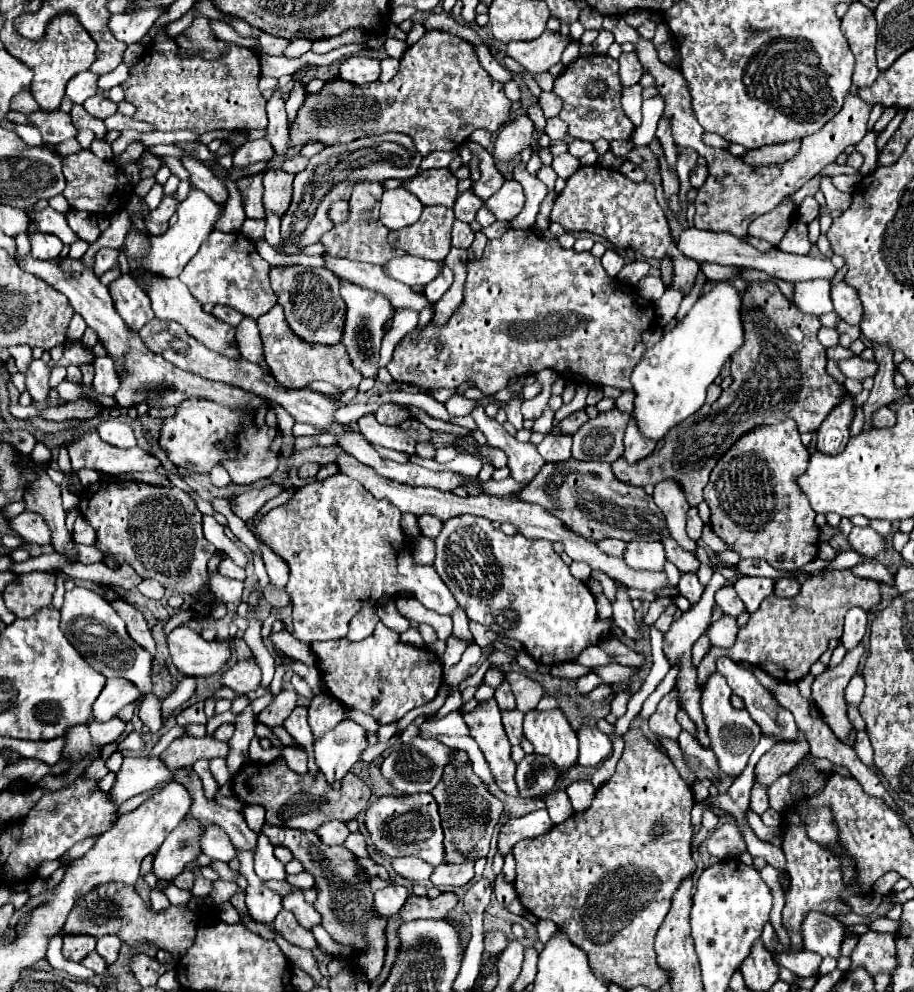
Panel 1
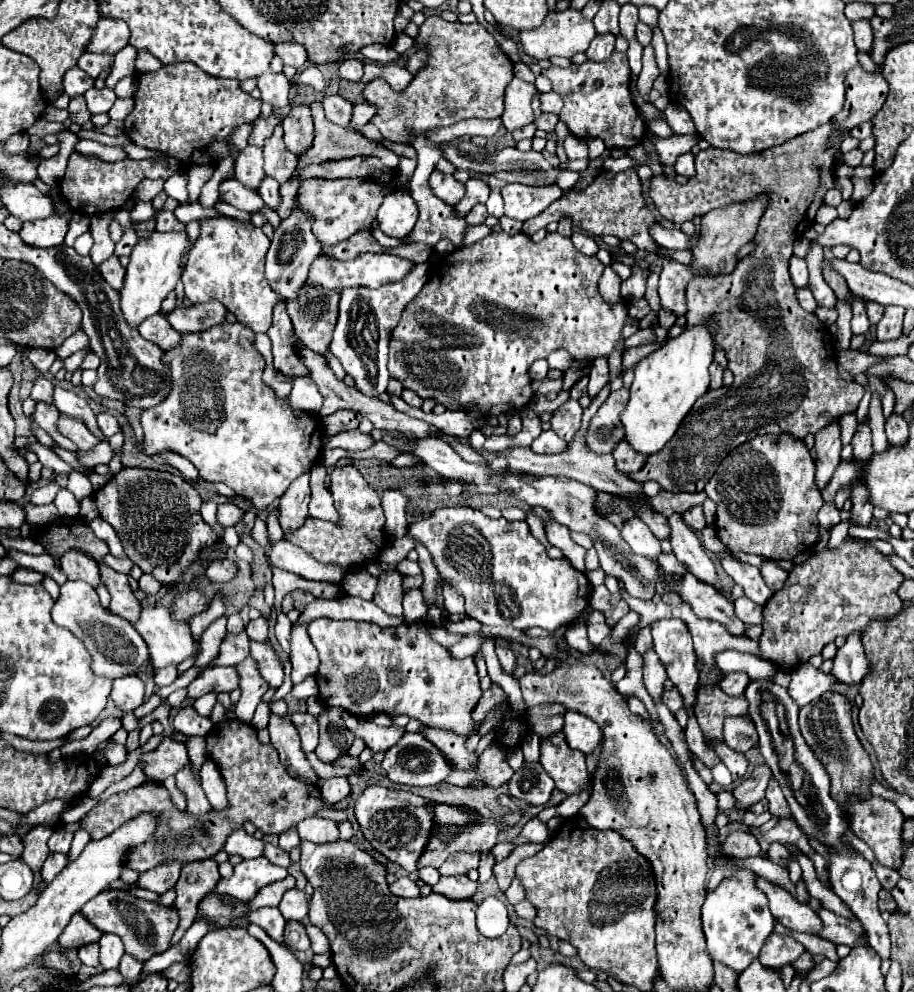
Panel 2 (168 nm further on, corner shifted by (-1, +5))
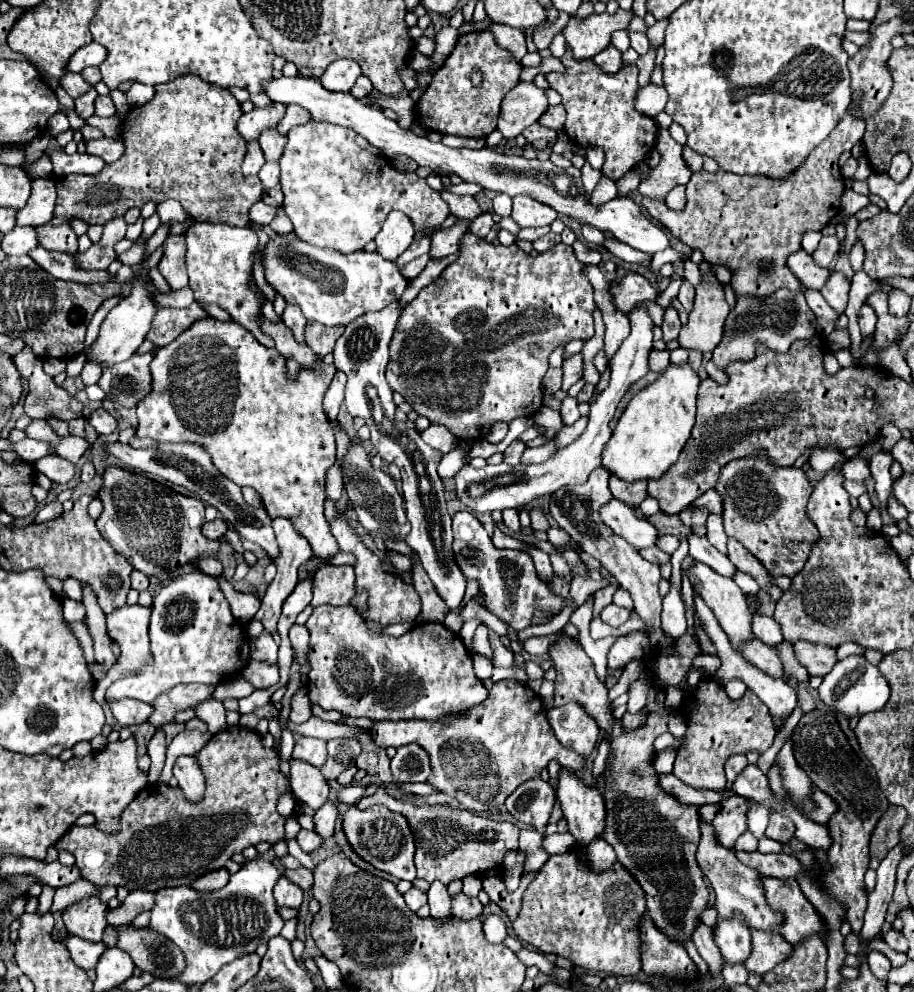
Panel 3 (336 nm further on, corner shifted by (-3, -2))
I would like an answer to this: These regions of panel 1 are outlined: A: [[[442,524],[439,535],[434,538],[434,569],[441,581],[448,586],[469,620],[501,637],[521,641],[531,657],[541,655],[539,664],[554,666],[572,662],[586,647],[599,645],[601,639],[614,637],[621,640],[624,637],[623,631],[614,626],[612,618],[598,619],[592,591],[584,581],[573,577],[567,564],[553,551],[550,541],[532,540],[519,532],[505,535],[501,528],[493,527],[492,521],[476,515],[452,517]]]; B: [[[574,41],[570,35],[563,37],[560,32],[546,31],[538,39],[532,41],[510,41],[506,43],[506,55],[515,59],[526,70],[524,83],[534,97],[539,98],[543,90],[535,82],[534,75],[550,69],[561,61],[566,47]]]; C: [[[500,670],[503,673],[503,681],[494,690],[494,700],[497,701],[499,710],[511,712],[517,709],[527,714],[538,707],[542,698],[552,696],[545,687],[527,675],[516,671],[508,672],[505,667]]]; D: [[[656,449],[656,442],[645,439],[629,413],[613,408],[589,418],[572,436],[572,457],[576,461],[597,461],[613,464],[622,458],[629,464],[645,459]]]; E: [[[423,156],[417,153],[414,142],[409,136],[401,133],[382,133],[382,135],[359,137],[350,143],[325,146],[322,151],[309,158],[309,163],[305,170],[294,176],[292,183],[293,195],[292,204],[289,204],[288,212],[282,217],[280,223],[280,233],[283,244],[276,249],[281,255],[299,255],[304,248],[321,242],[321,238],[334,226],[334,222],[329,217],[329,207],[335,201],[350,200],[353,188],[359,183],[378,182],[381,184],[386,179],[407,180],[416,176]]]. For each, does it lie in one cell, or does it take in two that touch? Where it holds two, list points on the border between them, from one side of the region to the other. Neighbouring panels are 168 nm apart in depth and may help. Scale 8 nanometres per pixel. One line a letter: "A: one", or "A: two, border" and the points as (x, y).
A: one
B: one
C: two, border (507, 671), (505, 679), (509, 683), (514, 696), (516, 708)
D: two, border (631, 417), (623, 433), (622, 457)
E: one

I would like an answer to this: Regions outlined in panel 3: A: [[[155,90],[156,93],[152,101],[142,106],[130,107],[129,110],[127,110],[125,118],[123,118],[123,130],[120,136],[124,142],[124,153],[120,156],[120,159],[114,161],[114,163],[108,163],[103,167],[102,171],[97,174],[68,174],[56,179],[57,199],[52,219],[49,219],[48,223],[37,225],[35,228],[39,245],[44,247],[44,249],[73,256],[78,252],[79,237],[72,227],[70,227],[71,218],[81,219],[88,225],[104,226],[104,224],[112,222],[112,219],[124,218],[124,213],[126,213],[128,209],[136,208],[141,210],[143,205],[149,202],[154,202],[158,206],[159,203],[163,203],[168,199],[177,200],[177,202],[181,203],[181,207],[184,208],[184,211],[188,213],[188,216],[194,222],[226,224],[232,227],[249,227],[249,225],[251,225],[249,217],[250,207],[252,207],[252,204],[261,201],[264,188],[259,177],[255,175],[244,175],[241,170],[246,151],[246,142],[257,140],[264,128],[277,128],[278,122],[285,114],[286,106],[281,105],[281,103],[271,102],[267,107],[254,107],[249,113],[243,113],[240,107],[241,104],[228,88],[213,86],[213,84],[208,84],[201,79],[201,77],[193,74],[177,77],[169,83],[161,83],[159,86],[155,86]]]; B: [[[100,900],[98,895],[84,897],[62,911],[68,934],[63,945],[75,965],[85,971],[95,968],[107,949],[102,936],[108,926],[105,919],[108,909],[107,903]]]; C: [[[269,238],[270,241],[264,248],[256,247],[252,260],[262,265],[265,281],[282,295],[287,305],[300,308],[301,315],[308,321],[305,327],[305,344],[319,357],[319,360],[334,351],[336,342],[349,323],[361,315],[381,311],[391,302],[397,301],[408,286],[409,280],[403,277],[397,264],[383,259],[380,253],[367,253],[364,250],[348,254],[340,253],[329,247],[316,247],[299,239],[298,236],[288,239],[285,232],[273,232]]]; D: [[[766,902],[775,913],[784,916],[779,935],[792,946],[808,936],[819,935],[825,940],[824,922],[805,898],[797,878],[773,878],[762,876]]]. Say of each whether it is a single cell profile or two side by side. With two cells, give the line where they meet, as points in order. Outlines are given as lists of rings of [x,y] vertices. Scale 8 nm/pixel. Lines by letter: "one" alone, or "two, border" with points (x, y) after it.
A: two, border (243, 113), (239, 117), (235, 129), (247, 141)
B: two, border (68, 935), (72, 934), (86, 940), (101, 941)
C: two, border (308, 321), (320, 322), (326, 326), (341, 325), (344, 327)
D: one

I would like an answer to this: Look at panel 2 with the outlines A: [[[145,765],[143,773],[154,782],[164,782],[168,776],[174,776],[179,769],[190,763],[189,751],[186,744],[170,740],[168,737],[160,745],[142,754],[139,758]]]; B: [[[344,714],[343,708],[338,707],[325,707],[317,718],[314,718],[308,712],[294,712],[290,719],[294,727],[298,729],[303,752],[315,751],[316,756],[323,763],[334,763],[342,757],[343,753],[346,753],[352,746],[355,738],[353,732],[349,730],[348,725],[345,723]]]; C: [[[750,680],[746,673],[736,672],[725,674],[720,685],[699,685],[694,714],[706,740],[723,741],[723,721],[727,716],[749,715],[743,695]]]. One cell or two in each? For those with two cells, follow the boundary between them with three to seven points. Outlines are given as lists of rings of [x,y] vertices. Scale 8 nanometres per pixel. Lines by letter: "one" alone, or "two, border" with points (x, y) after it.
A: one
B: two, border (317, 718), (318, 743), (315, 750)
C: two, border (720, 685), (719, 687), (729, 695), (742, 695)

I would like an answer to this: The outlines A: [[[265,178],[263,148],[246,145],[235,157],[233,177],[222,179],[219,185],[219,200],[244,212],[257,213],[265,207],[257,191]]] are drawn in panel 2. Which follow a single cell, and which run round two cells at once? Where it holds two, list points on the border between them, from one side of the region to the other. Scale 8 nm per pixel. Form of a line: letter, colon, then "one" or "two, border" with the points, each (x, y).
A: two, border (232, 177), (235, 177), (247, 187), (256, 191)

